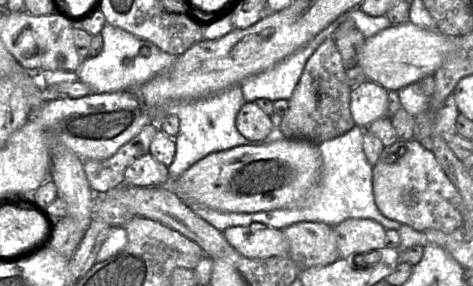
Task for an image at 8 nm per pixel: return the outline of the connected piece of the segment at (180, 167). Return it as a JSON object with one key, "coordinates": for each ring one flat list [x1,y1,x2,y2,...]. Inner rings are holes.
{"coordinates":[[236,84,206,98,180,101,164,108,164,115,175,114,180,120,179,133,175,138,175,157,168,167,170,179,180,177,193,164,210,153,252,144,236,127,237,114,245,102,240,84]]}

